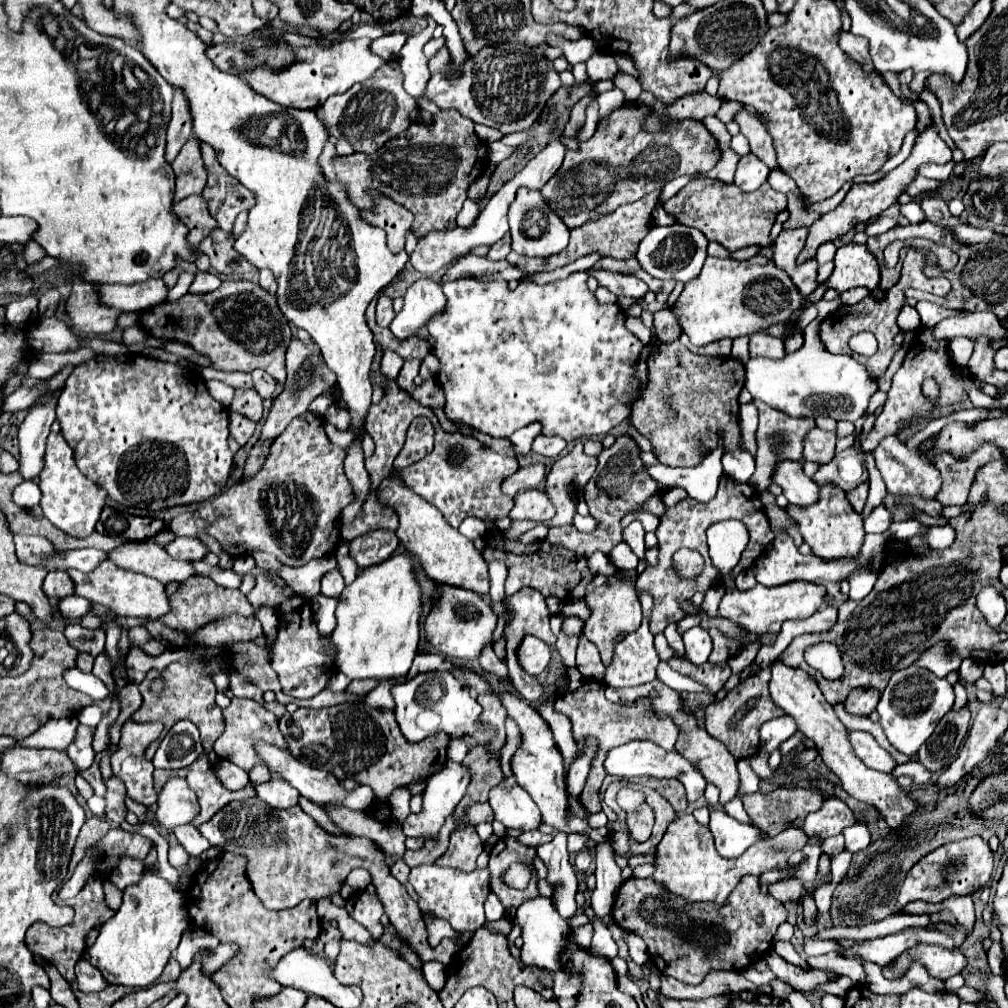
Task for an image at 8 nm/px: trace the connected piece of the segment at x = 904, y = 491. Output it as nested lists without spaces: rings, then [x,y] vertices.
[[[888,436],[880,442],[880,446],[874,450],[874,458],[876,458],[876,466],[882,472],[882,478],[886,482],[888,494],[892,494],[894,498],[904,498],[904,496],[920,496],[924,500],[934,500],[936,492],[940,492],[942,480],[940,480],[940,472],[936,466],[928,464],[926,460],[922,460],[922,456],[916,450],[906,448],[896,436]]]

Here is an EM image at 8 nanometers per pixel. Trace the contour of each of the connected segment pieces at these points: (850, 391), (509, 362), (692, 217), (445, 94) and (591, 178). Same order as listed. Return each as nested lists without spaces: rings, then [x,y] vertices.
[[[816,318],[814,322],[810,322],[804,328],[804,336],[806,342],[802,344],[802,348],[798,352],[786,354],[780,360],[770,360],[770,358],[754,358],[746,362],[746,382],[744,388],[752,394],[754,400],[762,400],[768,406],[792,416],[792,418],[818,418],[818,416],[830,416],[834,420],[850,420],[856,422],[864,410],[868,408],[868,400],[870,396],[878,390],[876,380],[866,372],[864,366],[860,366],[852,356],[836,356],[824,350],[824,346],[820,344],[818,338],[818,326],[820,326],[820,318]]]
[[[574,272],[566,280],[558,280],[558,282],[544,284],[544,286],[538,286],[538,284],[532,284],[532,282],[522,282],[522,284],[518,284],[518,288],[514,292],[508,290],[504,280],[482,282],[482,280],[474,280],[474,278],[460,278],[460,280],[454,280],[454,282],[446,282],[446,284],[442,284],[442,290],[444,290],[444,296],[448,300],[448,306],[442,314],[434,316],[428,322],[426,328],[436,340],[432,352],[442,362],[436,380],[440,382],[440,386],[446,392],[446,408],[444,410],[446,410],[448,420],[462,420],[462,422],[466,422],[466,424],[470,424],[470,426],[474,426],[474,428],[490,434],[490,436],[496,436],[496,438],[504,438],[504,436],[508,438],[518,428],[522,428],[530,422],[542,422],[542,434],[560,436],[566,442],[572,442],[580,436],[608,434],[614,426],[618,426],[624,418],[630,416],[630,408],[626,404],[632,400],[634,390],[638,388],[638,382],[632,376],[634,374],[632,366],[638,360],[644,344],[624,328],[626,314],[622,312],[622,308],[618,304],[602,306],[596,300],[596,296],[586,286],[586,272]]]
[[[692,180],[674,198],[664,204],[664,210],[678,222],[698,228],[710,242],[718,242],[730,252],[744,246],[766,246],[768,232],[780,210],[786,210],[786,196],[774,192],[764,184],[756,194],[742,192],[736,184],[724,184],[720,180]]]
[[[526,44],[486,46],[480,54],[468,58],[464,74],[458,74],[456,80],[446,74],[446,64],[450,62],[448,58],[450,52],[446,48],[440,48],[434,58],[430,58],[430,80],[424,96],[436,106],[454,108],[462,116],[498,128],[504,134],[532,126],[538,120],[546,100],[560,88],[558,72],[548,60],[544,60],[542,48],[528,48]]]
[[[638,104],[612,112],[604,130],[600,124],[596,134],[580,144],[578,152],[568,150],[560,170],[542,188],[544,202],[568,228],[608,216],[608,212],[614,212],[618,206],[632,204],[648,192],[662,190],[678,176],[708,172],[718,164],[722,152],[702,122],[682,120],[662,134],[648,134],[640,130],[640,116]]]

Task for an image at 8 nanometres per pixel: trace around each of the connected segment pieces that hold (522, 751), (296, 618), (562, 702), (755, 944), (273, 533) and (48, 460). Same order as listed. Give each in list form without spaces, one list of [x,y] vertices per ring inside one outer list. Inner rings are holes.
[[[454,668],[452,670],[452,676],[456,680],[460,680],[466,688],[474,688],[478,694],[484,694],[484,692],[496,692],[496,696],[500,696],[504,708],[506,708],[506,716],[512,718],[518,728],[520,728],[520,744],[510,760],[510,766],[512,766],[512,772],[516,776],[516,782],[528,790],[528,794],[532,796],[532,800],[538,804],[540,812],[542,812],[542,822],[550,824],[552,828],[556,830],[562,830],[562,832],[584,832],[588,834],[594,842],[606,842],[608,840],[608,830],[606,828],[590,828],[586,820],[580,820],[580,818],[570,818],[566,820],[564,814],[566,814],[566,782],[564,782],[564,758],[560,756],[560,750],[556,748],[556,742],[552,740],[552,730],[548,728],[546,720],[536,712],[536,708],[532,708],[526,700],[522,700],[520,696],[504,690],[504,692],[498,692],[488,680],[484,680],[480,674],[472,672],[472,670],[462,670],[462,668]]]
[[[259,574],[256,577],[254,590],[248,594],[248,600],[254,606],[254,610],[260,606],[270,606],[278,612],[278,618],[290,622],[288,626],[280,628],[280,632],[270,648],[272,668],[276,670],[276,674],[280,678],[284,694],[294,696],[294,698],[312,698],[318,692],[322,692],[324,690],[324,674],[318,674],[320,668],[314,668],[314,618],[312,618],[310,602],[304,598],[298,600],[298,596],[282,598],[280,588],[274,586],[264,574]]]
[[[586,680],[584,686],[580,686],[576,692],[568,692],[568,694],[562,694],[556,698],[554,702],[554,708],[556,712],[568,716],[570,724],[572,724],[572,736],[576,740],[576,746],[578,746],[578,752],[576,752],[576,758],[580,758],[584,754],[584,744],[588,742],[588,736],[592,736],[600,748],[592,760],[592,768],[590,768],[590,776],[588,776],[588,782],[586,782],[586,788],[580,796],[584,808],[594,814],[598,812],[598,790],[600,790],[600,784],[606,776],[604,772],[604,756],[620,746],[620,744],[626,744],[626,742],[632,742],[632,740],[652,740],[654,744],[660,744],[662,748],[674,748],[674,742],[676,742],[676,732],[678,728],[672,724],[670,718],[656,718],[652,712],[650,712],[650,704],[646,698],[642,698],[638,704],[634,706],[622,706],[622,704],[612,704],[606,700],[604,696],[604,686],[600,682],[594,682],[594,680]]]
[[[744,876],[724,906],[690,906],[662,884],[622,884],[622,900],[614,902],[612,918],[620,928],[638,934],[646,942],[648,954],[662,974],[674,976],[684,984],[700,984],[712,970],[740,970],[754,964],[754,954],[758,954],[758,960],[764,958],[770,950],[770,940],[774,940],[778,926],[786,922],[788,912],[782,902],[760,892],[756,876]]]
[[[298,416],[286,428],[286,432],[272,442],[262,468],[254,476],[238,480],[234,486],[220,492],[220,496],[204,502],[196,512],[178,514],[172,518],[168,528],[174,536],[198,538],[200,534],[210,534],[218,540],[222,550],[233,558],[262,550],[276,554],[276,558],[288,566],[304,566],[312,558],[332,554],[340,540],[340,512],[354,498],[350,482],[344,476],[345,456],[346,451],[330,444],[322,430],[320,434],[316,434],[316,430],[302,430],[302,416]]]
[[[50,434],[48,436],[48,448],[44,454],[44,468],[40,472],[40,490],[42,490],[42,512],[44,516],[62,532],[68,532],[70,536],[90,536],[96,528],[96,522],[100,518],[100,512],[106,502],[106,490],[96,486],[92,480],[88,480],[74,462],[74,452],[64,440],[62,434]]]

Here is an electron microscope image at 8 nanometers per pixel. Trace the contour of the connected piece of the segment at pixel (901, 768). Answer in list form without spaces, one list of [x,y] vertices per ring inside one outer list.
[[[908,762],[897,765],[891,772],[891,775],[895,778],[901,775],[909,776],[912,778],[913,784],[917,785],[928,783],[932,776],[919,762]]]

